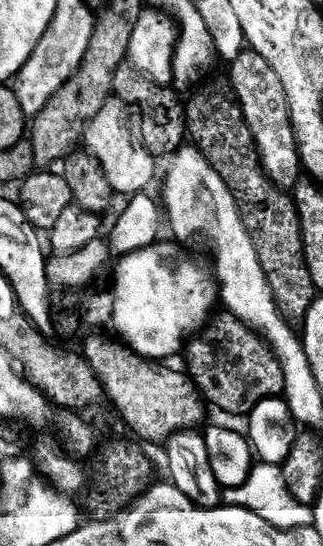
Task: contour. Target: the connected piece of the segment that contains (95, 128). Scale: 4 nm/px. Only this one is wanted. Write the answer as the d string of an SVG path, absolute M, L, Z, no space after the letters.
M116 98L107 99L93 119L88 121L88 125L82 134L83 143L86 142L87 151L97 159L102 173L109 183L110 189L117 195L126 194L133 196L143 193L154 178L155 159L147 154L143 154L134 146L134 134L126 127L125 105Z

